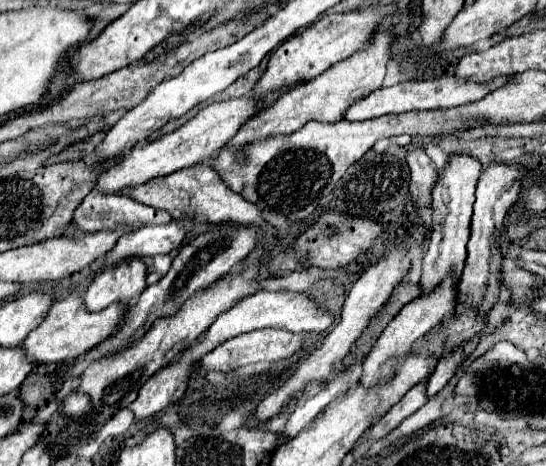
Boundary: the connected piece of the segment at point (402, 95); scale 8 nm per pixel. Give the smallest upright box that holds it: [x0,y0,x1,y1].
[343,76,507,122]

